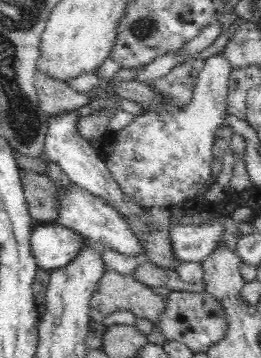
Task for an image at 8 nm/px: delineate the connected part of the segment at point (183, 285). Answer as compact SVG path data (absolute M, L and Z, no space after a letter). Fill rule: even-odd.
M140 262L138 270L132 274L140 284L146 284L148 288L158 288L164 286L170 292L172 290L182 290L182 292L200 292L204 294L208 284L190 284L190 282L182 282L176 270L170 268L158 268L156 264L148 264L148 262Z

